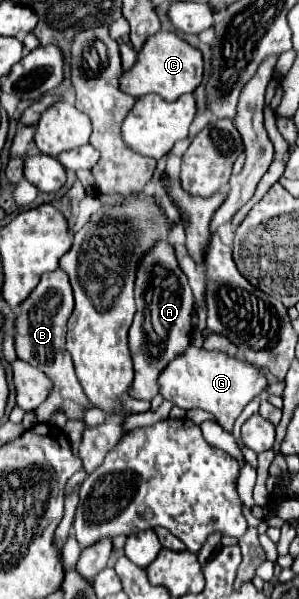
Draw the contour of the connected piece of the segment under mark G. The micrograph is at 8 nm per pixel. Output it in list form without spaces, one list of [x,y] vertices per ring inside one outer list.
[[[189,347],[183,355],[175,357],[165,371],[159,375],[159,393],[163,399],[173,401],[177,407],[189,409],[203,409],[215,415],[217,423],[231,433],[235,419],[241,415],[245,405],[253,401],[263,389],[267,387],[267,377],[261,369],[247,359],[237,359],[221,351],[205,351],[197,347]]]

